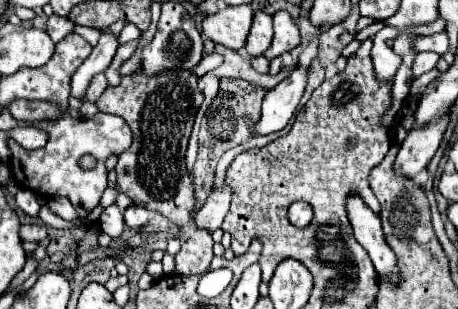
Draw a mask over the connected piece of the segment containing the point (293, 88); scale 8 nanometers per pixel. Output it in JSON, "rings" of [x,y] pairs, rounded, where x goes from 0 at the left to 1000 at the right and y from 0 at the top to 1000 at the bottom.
{"rings":[[[646,220],[624,259],[616,259],[603,285],[594,285],[572,330],[572,375],[555,408],[555,440],[576,440],[594,427],[611,427],[646,362],[646,343],[664,304],[668,278],[668,227]]]}

